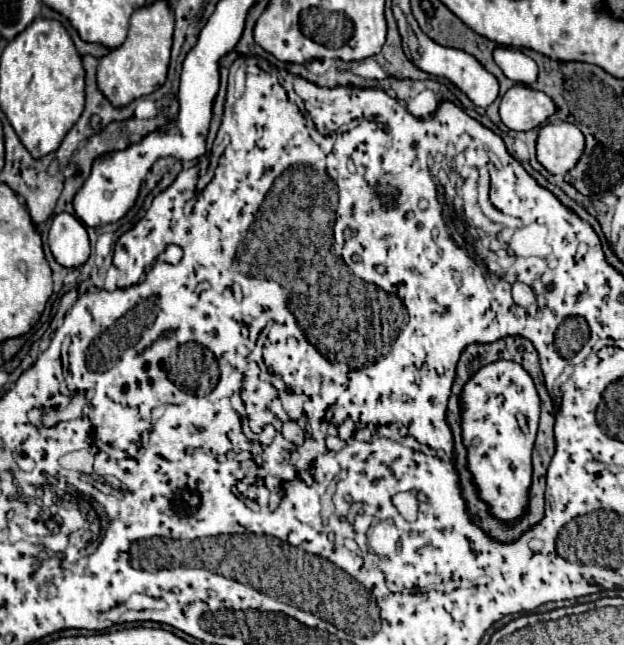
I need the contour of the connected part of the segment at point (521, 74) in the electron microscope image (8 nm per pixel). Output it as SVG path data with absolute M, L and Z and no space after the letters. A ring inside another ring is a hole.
M496 47L494 49L494 61L498 63L498 67L502 69L502 73L522 85L530 85L536 81L538 75L538 67L534 63L534 59L530 59L526 53L522 53L520 49L512 49L512 47Z

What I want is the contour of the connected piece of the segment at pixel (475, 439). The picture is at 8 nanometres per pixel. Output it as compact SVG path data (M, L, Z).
M498 359L482 367L462 391L462 437L474 483L494 517L508 523L522 517L522 509L526 509L526 489L530 489L532 477L530 455L538 417L540 399L532 377L514 361Z

